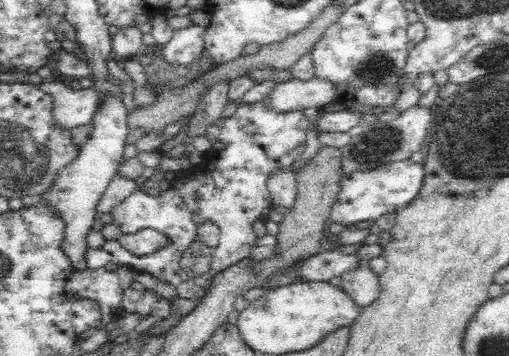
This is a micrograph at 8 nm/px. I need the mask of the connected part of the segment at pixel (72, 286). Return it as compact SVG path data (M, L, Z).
M104 266L98 269L73 268L64 288L70 293L76 293L76 296L98 302L102 325L122 312L123 289L116 270L106 270Z

